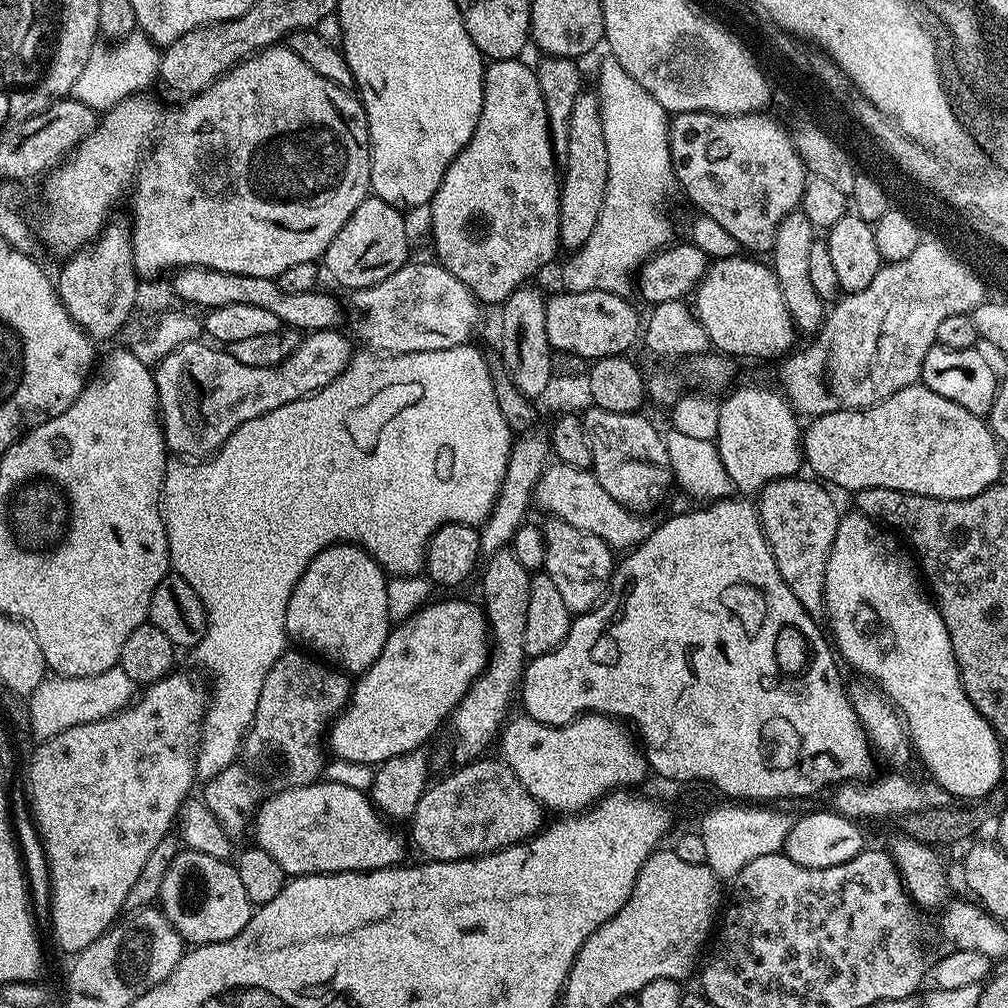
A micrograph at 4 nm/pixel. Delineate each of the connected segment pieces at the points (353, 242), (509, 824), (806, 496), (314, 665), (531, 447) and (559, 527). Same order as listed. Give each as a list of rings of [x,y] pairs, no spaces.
[[[370,194],[346,218],[346,226],[334,234],[334,242],[324,251],[323,267],[347,290],[369,288],[382,278],[390,278],[394,270],[409,263],[408,256],[408,228],[404,225],[405,213],[395,204],[386,202],[381,196]]]
[[[481,758],[471,760],[468,764],[453,767],[449,776],[440,781],[429,783],[422,798],[418,798],[418,806],[410,817],[412,823],[412,840],[421,852],[421,857],[428,860],[469,860],[471,856],[484,856],[488,852],[497,852],[511,844],[522,844],[545,827],[545,809],[532,795],[525,790],[522,782],[510,770],[503,759],[488,760]]]
[[[795,475],[771,480],[759,489],[754,503],[760,516],[760,529],[764,531],[766,542],[774,554],[774,562],[778,566],[778,574],[782,574],[782,582],[790,586],[790,594],[794,594],[794,598],[802,602],[804,609],[813,618],[820,618],[825,615],[826,562],[832,552],[832,542],[840,525],[841,513],[836,512],[836,504],[823,483],[815,479],[800,479],[799,475]]]
[[[295,651],[283,652],[278,662],[274,662],[270,674],[266,674],[266,682],[262,684],[262,694],[258,700],[258,710],[252,719],[251,728],[244,735],[236,763],[203,785],[204,803],[230,837],[239,838],[247,828],[249,831],[256,809],[265,798],[274,796],[277,792],[285,792],[287,788],[297,788],[300,784],[315,784],[323,777],[320,775],[324,772],[324,752],[326,756],[324,735],[352,698],[353,681],[341,669],[329,666],[303,651]]]
[[[533,430],[517,435],[512,442],[512,453],[508,456],[506,474],[500,483],[500,493],[492,503],[492,513],[479,525],[480,550],[485,557],[492,556],[498,550],[511,545],[512,539],[521,525],[525,523],[524,515],[528,512],[528,503],[534,500],[536,484],[550,460],[550,436],[547,431]]]
[[[554,515],[547,517],[548,521],[542,524],[544,562],[542,570],[554,581],[555,588],[558,589],[560,596],[566,601],[566,606],[574,614],[589,612],[591,608],[601,603],[602,597],[607,593],[614,571],[613,549],[608,547],[602,538],[590,534],[586,530],[578,530],[578,526],[570,526],[570,522],[559,520]]]

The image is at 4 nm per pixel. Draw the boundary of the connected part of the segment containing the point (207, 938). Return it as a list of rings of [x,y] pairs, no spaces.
[[[190,847],[177,851],[170,862],[162,878],[158,907],[180,937],[192,946],[226,942],[242,934],[254,911],[238,879],[235,863],[210,858],[210,854],[196,852]]]

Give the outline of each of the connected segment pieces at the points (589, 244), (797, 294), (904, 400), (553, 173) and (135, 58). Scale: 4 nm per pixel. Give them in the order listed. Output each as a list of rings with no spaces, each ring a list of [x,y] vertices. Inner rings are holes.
[[[605,58],[600,64],[600,73],[596,76],[594,91],[600,97],[600,113],[602,114],[602,134],[606,137],[606,162],[608,163],[608,192],[604,196],[602,214],[598,214],[598,223],[594,226],[594,234],[586,238],[581,248],[560,268],[559,287],[566,292],[590,291],[593,288],[613,292],[627,297],[628,291],[634,288],[634,273],[644,261],[654,253],[667,248],[673,243],[672,224],[668,221],[668,212],[663,208],[672,188],[677,187],[676,176],[672,173],[672,159],[668,145],[669,113],[651,96],[618,61]]]
[[[802,210],[791,212],[784,216],[776,231],[770,253],[770,267],[778,278],[778,286],[782,290],[782,298],[786,302],[786,310],[790,310],[792,325],[797,333],[815,334],[819,332],[826,315],[826,301],[818,298],[814,285],[810,282],[807,256],[814,239],[814,229],[810,218]],[[772,259],[772,260],[771,260]]]
[[[923,382],[906,386],[869,408],[827,412],[809,419],[802,432],[803,463],[807,467],[809,464],[821,481],[837,484],[849,494],[882,486],[939,500],[974,498],[974,494],[982,494],[982,490],[1001,479],[1000,451],[1001,445],[981,417],[962,410],[958,402],[950,402],[950,398],[942,398],[942,394],[934,394]]]
[[[523,59],[515,60],[494,60],[485,67],[484,70],[484,97],[482,98],[482,112],[478,118],[478,126],[474,126],[474,134],[466,146],[450,162],[434,198],[430,201],[432,208],[432,244],[436,247],[435,259],[443,268],[450,270],[458,282],[462,282],[470,289],[481,305],[496,304],[503,305],[506,298],[518,288],[525,287],[528,280],[535,272],[540,272],[552,259],[560,248],[560,223],[558,214],[560,213],[560,180],[558,179],[558,161],[552,152],[550,142],[550,130],[548,129],[548,119],[546,118],[546,102],[542,102],[542,90],[538,90],[538,78],[531,67],[524,65]]]
[[[139,30],[124,40],[97,46],[90,54],[90,62],[86,62],[86,70],[82,70],[78,82],[74,82],[72,96],[90,106],[97,114],[103,114],[126,97],[143,93],[147,89],[144,87],[159,77],[161,55],[161,49]]]

